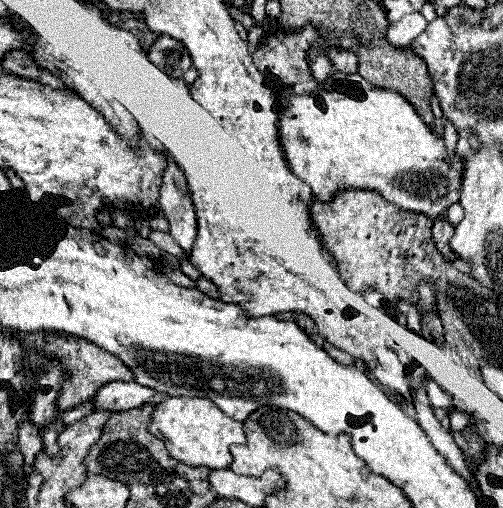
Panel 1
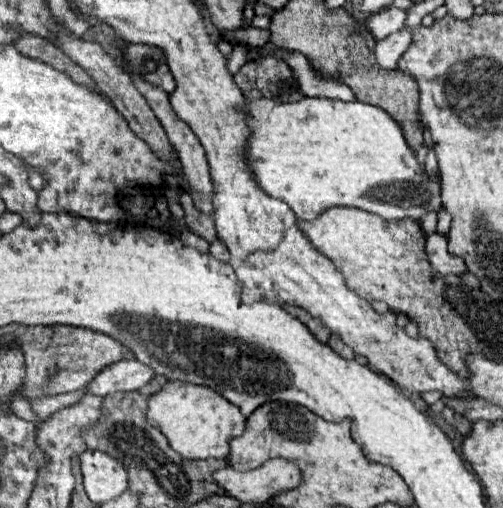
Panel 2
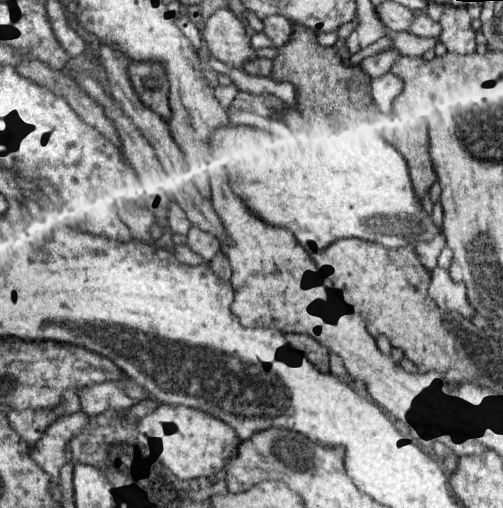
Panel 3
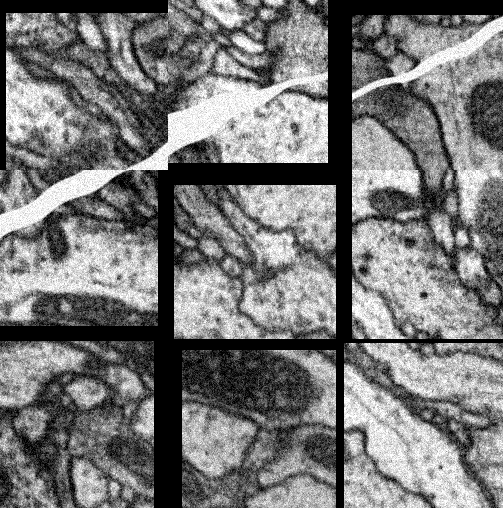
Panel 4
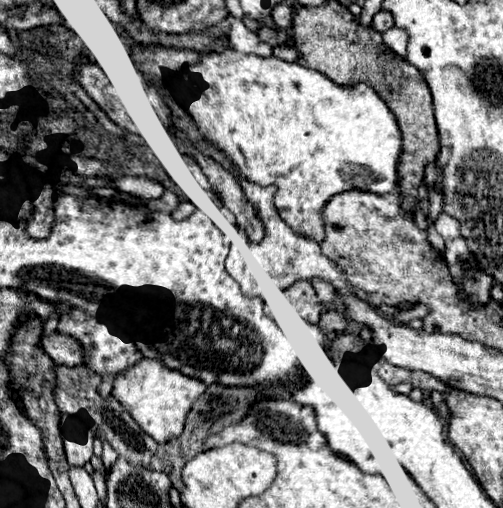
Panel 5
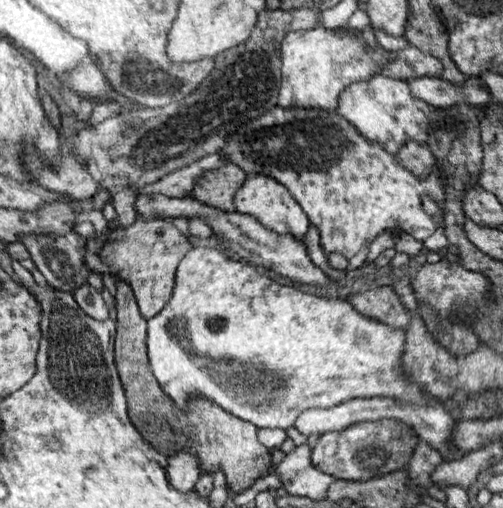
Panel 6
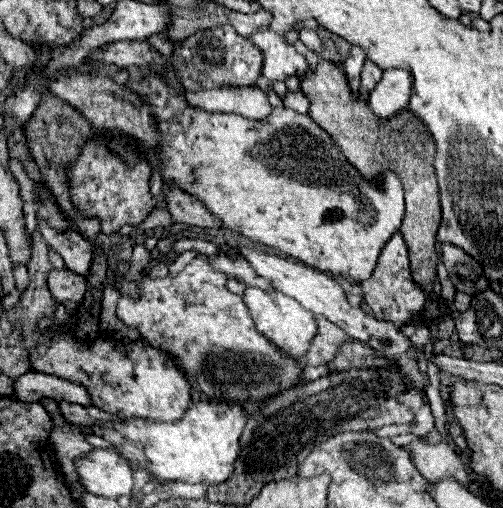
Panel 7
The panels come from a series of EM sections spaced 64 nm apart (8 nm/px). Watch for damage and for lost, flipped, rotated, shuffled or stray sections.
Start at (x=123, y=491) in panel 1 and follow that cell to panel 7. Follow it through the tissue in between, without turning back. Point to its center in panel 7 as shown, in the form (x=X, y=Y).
(x=109, y=474)

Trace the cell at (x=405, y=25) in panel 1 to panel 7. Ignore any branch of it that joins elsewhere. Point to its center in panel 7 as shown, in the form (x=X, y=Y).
(x=394, y=93)

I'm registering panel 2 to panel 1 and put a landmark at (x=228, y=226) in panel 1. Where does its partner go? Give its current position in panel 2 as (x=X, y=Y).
(x=247, y=200)

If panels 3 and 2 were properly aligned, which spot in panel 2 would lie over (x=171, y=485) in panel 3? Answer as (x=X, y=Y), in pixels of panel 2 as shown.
(x=179, y=464)

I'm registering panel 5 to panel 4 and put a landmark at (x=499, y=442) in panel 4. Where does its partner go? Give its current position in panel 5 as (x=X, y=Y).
(x=485, y=415)

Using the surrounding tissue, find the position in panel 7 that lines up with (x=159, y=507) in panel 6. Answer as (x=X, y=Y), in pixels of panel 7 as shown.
(x=427, y=49)

